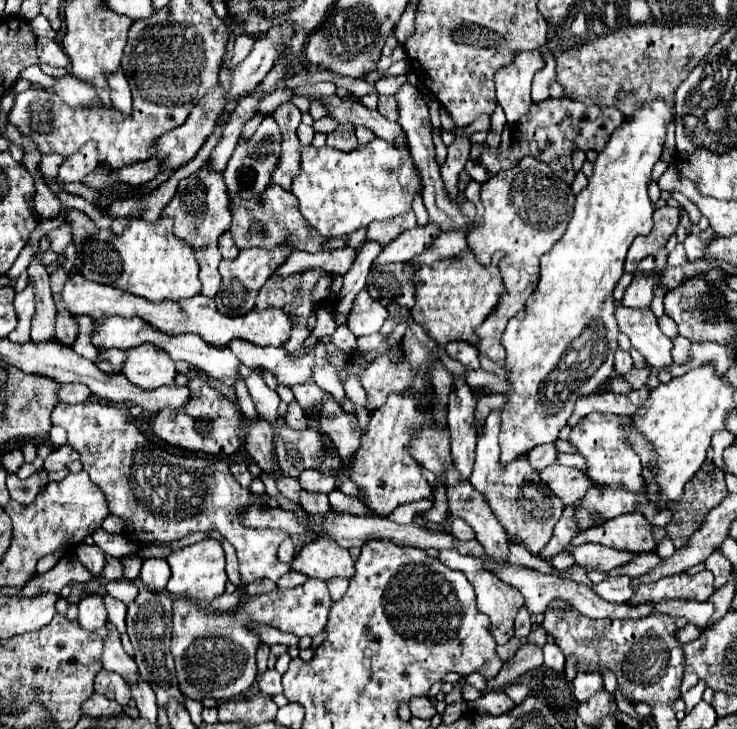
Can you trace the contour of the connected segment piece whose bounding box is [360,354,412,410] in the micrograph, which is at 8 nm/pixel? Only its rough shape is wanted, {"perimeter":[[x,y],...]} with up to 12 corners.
{"perimeter":[[400,356],[386,358],[370,364],[360,382],[366,406],[376,410],[390,392],[412,386],[412,372]]}

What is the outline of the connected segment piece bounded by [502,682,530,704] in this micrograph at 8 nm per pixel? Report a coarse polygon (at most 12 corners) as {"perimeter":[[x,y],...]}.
{"perimeter":[[508,684],[502,690],[518,704],[530,688],[526,684]]}

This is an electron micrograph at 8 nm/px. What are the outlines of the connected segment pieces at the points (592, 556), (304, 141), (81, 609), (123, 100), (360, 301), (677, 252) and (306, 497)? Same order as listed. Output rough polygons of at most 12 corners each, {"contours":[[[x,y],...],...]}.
{"contours":[[[602,544],[564,548],[584,570],[612,570],[634,558],[632,552]],[[301,123],[297,136],[303,147],[309,146],[314,138],[312,126]],[[102,596],[78,602],[78,624],[96,632],[108,622]],[[122,70],[110,74],[110,98],[122,114],[132,112],[130,86]],[[362,290],[348,314],[354,336],[380,332],[388,310]],[[683,244],[667,258],[667,266],[682,266],[687,261]],[[302,490],[300,506],[308,514],[330,512],[328,496]]]}

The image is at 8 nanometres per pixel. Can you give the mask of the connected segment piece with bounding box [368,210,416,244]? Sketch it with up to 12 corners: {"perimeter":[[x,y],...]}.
{"perimeter":[[414,210],[368,226],[368,240],[388,244],[416,224]]}

